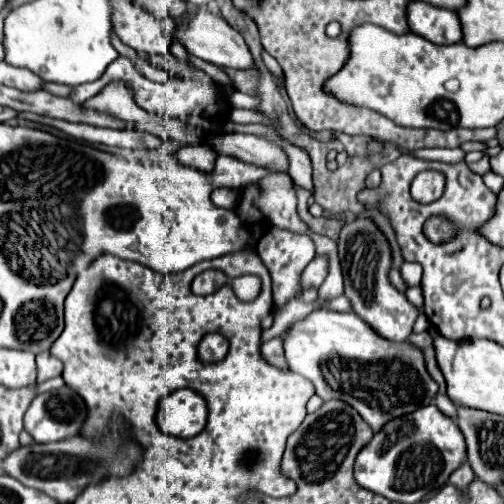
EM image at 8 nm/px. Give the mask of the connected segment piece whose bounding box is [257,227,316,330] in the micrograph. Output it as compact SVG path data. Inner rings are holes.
M270 227L268 233L258 240L257 253L260 255L262 263L266 265L266 269L270 271L270 277L272 277L272 309L270 309L270 315L265 317L261 322L261 328L265 330L272 327L274 313L278 309L282 309L288 301L292 301L292 299L296 299L300 295L300 291L302 291L300 277L302 277L304 267L314 259L316 247L314 247L314 241L308 235L290 233L286 229Z

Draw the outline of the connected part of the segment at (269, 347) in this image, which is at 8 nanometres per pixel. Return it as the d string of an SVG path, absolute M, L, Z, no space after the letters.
M280 337L270 339L268 343L264 343L264 345L260 347L260 353L262 353L262 357L264 357L266 363L270 363L270 365L282 369L282 371L288 371L288 369L290 369L288 363L284 361L284 349L282 349L282 345L280 345Z

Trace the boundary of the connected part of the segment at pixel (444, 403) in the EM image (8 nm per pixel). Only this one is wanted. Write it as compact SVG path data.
M438 395L434 403L436 403L436 407L438 407L446 417L456 419L456 405L454 405L446 395Z

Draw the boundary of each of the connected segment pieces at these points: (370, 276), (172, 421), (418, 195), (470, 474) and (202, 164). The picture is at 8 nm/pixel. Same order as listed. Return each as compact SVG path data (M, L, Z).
M356 219L344 225L338 239L338 257L344 271L344 295L352 303L352 311L372 327L372 331L380 333L380 337L388 341L406 341L412 333L412 325L416 317L422 313L412 307L404 293L396 291L388 281L390 269L390 245L386 237L376 229L370 219Z
M178 389L166 395L156 411L158 427L172 437L190 439L198 435L208 417L208 407L204 399L192 389Z
M424 171L412 181L412 197L418 203L432 203L444 193L444 175L438 171Z
M464 461L452 475L450 475L450 483L452 485L456 485L460 491L464 491L466 487L468 487L468 483L474 479L474 471L472 471L472 467L470 467L470 463L468 461Z
M190 145L190 147L182 147L176 153L176 161L182 165L202 169L202 171L212 171L214 161L216 161L216 153L208 145Z

